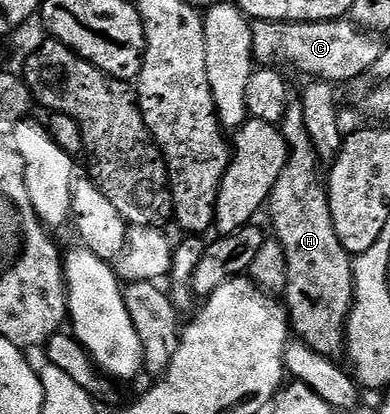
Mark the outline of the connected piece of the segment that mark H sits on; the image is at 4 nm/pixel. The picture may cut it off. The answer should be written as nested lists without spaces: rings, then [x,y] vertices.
[[[298,103],[289,104],[284,112],[282,122],[284,142],[288,144],[288,161],[284,164],[282,175],[278,175],[278,183],[274,183],[272,195],[268,198],[266,213],[272,216],[272,229],[275,240],[282,243],[282,251],[286,253],[286,287],[283,296],[288,297],[286,308],[290,329],[299,340],[309,345],[314,351],[327,358],[335,358],[335,353],[345,348],[345,329],[353,304],[352,264],[353,258],[344,250],[338,235],[334,231],[334,219],[328,202],[328,191],[322,180],[322,166],[316,158],[314,143],[306,131],[304,112]]]

